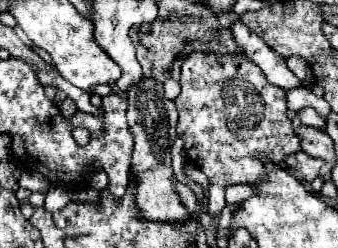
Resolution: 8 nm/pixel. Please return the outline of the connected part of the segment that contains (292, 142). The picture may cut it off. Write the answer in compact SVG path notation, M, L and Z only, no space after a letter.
M191 52L181 66L181 94L177 96L177 134L183 140L185 154L195 162L211 180L207 214L217 224L221 210L225 206L225 188L229 184L251 184L253 180L265 180L263 166L253 158L253 152L267 156L273 162L273 156L279 154L281 160L275 164L285 168L283 156L299 152L299 138L293 130L291 120L287 118L287 90L277 88L265 80L261 68L241 54L213 54L213 52Z

